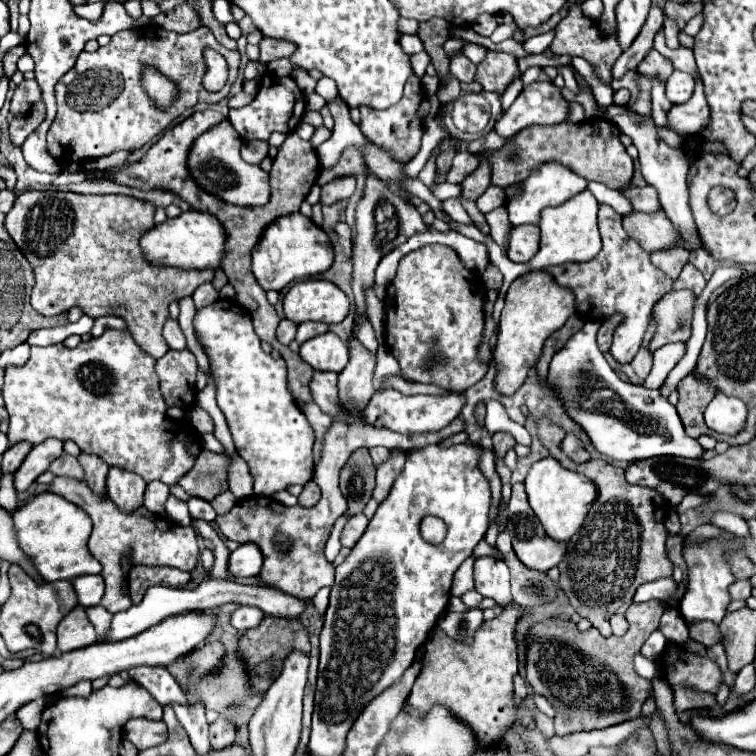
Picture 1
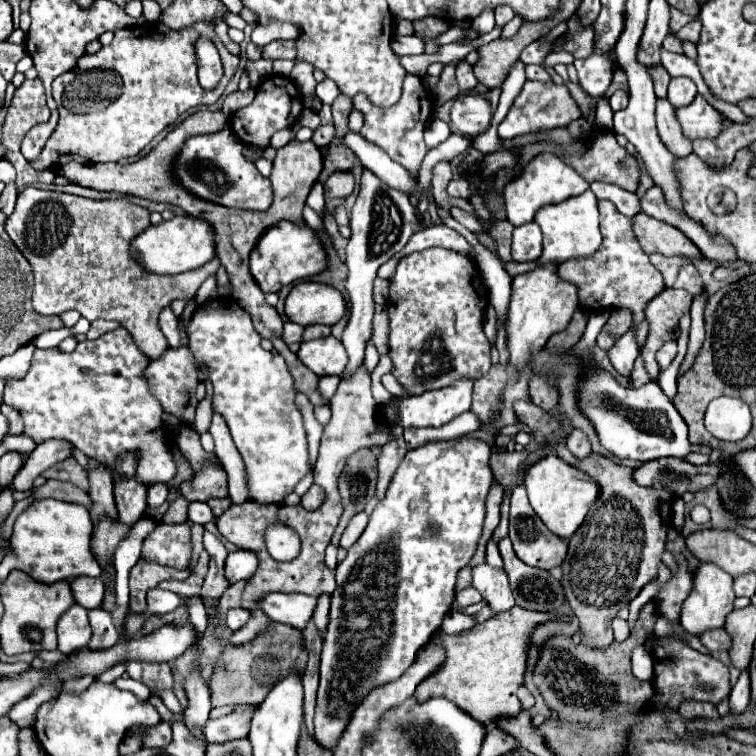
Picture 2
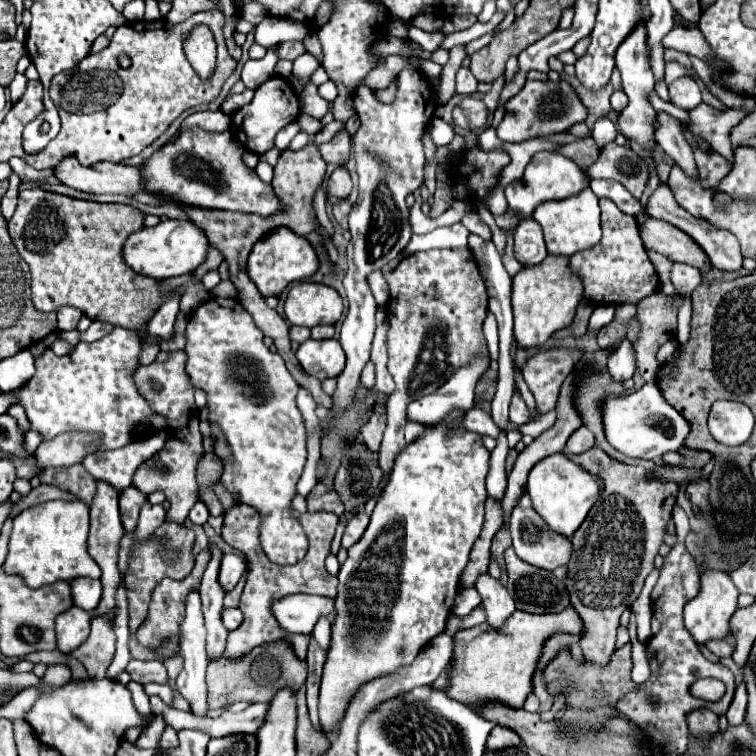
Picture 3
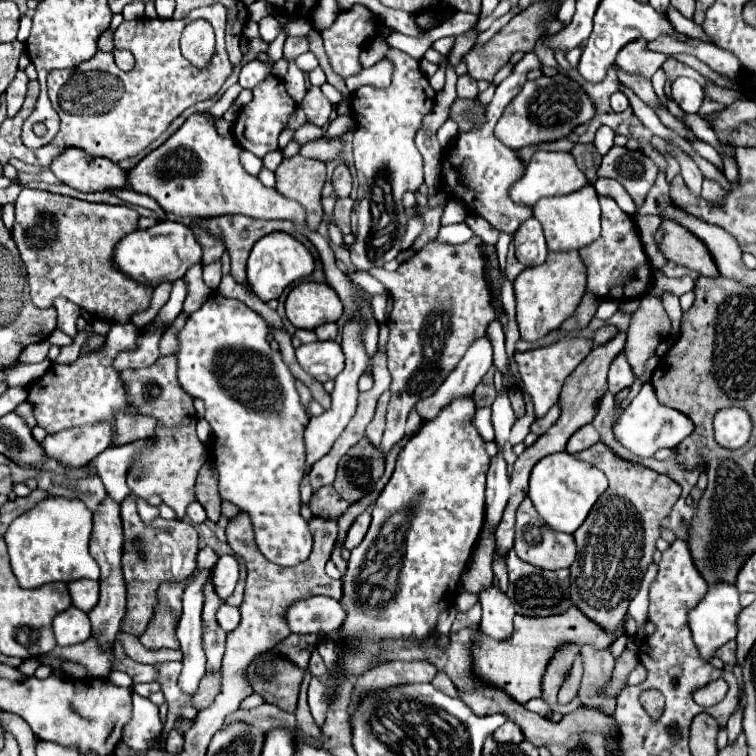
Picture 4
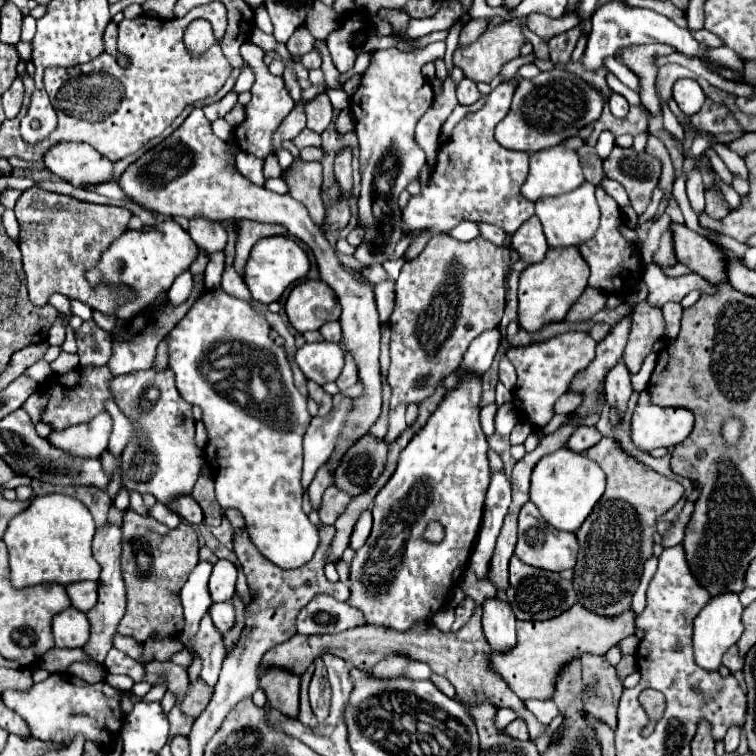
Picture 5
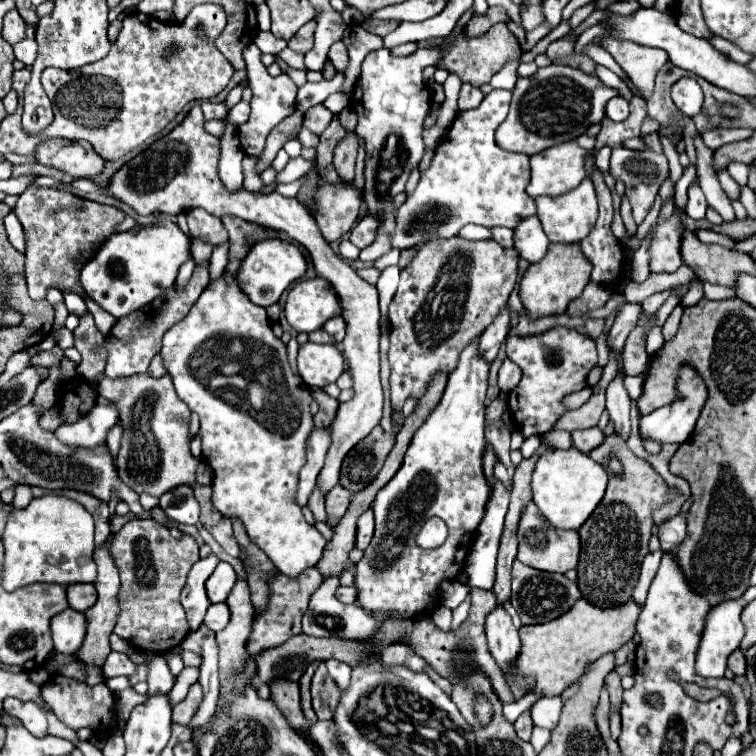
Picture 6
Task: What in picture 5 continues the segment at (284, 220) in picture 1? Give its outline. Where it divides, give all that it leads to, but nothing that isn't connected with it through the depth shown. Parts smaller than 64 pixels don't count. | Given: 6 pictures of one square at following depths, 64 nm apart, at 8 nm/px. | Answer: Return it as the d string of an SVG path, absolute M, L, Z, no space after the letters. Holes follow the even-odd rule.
M272 236L272 238L262 238L258 240L258 244L254 244L250 258L244 266L242 278L256 302L270 304L276 302L292 282L302 280L308 274L308 270L310 270L310 260L306 252L292 238Z

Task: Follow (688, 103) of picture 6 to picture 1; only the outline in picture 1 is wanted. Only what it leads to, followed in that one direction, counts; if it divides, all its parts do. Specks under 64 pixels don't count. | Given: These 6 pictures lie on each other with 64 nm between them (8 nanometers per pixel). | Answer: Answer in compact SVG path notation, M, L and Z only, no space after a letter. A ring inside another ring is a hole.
M674 70L672 76L668 78L668 84L666 84L666 96L672 104L684 104L690 100L694 92L694 78L686 72L680 72L680 70Z

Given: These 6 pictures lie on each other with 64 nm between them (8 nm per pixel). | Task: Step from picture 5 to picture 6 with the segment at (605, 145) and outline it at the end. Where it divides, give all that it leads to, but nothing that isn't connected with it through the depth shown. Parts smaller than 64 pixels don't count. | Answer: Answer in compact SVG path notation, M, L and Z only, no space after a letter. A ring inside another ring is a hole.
M604 146L602 150L598 150L598 154L596 154L596 166L598 166L600 172L608 174L608 168L610 168L610 148L608 146Z

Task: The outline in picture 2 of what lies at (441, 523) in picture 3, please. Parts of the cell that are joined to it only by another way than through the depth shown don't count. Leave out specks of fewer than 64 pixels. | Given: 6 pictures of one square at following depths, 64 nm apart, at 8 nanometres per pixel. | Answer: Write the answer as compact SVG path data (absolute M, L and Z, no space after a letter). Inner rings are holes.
M454 438L454 440L436 440L436 442L426 442L418 448L412 448L406 452L404 460L400 462L400 466L396 468L396 474L390 480L390 486L386 490L384 500L380 500L370 516L370 522L366 526L366 530L362 532L362 536L358 538L358 542L354 546L348 548L348 556L338 564L336 568L336 592L332 594L332 606L330 606L330 624L324 636L324 650L322 650L322 664L320 664L320 688L318 688L318 704L316 704L316 716L314 716L314 740L328 748L334 750L338 738L342 736L354 708L360 704L360 700L376 686L386 684L390 680L396 680L404 674L404 670L414 662L416 652L426 646L434 634L440 630L440 624L444 620L444 616L450 612L452 602L454 602L454 588L456 588L456 574L470 562L474 550L476 550L476 542L482 534L482 524L484 524L484 502L486 502L486 494L490 490L492 484L492 470L490 470L490 446L478 438Z

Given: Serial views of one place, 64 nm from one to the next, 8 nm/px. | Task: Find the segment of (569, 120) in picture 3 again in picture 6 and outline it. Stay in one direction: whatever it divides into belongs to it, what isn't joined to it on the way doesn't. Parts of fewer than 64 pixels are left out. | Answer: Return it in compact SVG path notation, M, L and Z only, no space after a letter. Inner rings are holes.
M550 64L548 68L538 68L538 72L536 72L536 76L532 76L532 80L530 78L518 78L516 88L512 90L510 112L508 112L506 120L496 130L496 144L502 150L532 156L536 152L542 152L544 148L574 140L580 134L584 134L592 124L598 124L604 118L604 106L614 96L622 96L622 94L616 88L606 86L600 78L586 74L578 68L562 66L562 64Z

